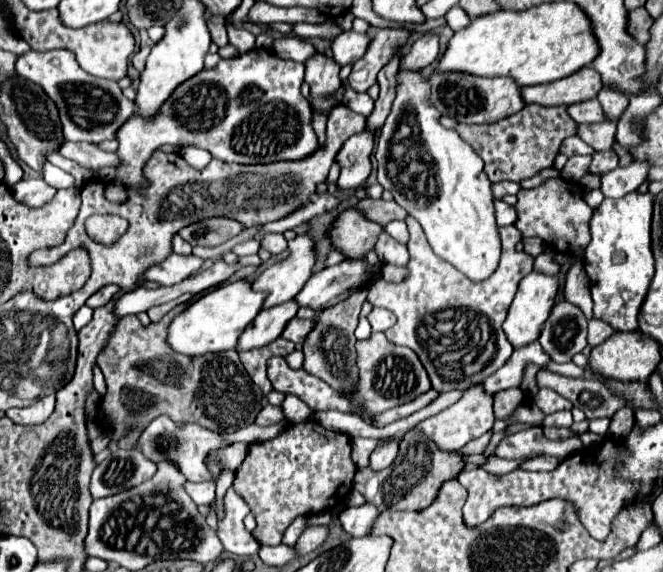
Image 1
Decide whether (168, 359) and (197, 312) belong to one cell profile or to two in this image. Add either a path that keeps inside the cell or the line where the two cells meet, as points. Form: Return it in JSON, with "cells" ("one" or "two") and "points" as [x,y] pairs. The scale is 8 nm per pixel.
{"cells":"two","points":[[188,306],[184,312],[178,313],[178,316],[171,322],[171,325],[168,325],[167,342],[175,352],[180,352],[187,356],[203,356]]}

